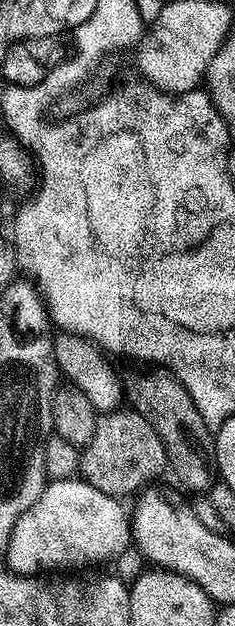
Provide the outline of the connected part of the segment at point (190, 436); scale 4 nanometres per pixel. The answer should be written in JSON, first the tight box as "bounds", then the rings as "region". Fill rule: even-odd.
{"bounds":[121,366,215,494],"region":[[[129,366],[121,376],[124,399],[132,411],[143,414],[147,422],[159,434],[169,459],[168,467],[177,475],[179,483],[190,488],[193,494],[205,494],[215,483],[214,437],[211,429],[203,422],[199,406],[187,394],[187,390],[165,368],[156,366]]]}

